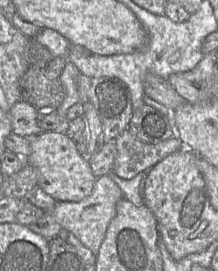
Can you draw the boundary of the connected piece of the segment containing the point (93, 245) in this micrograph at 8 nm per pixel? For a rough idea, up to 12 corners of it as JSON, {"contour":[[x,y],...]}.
{"contour":[[110,175],[50,213],[97,255],[123,193]]}

